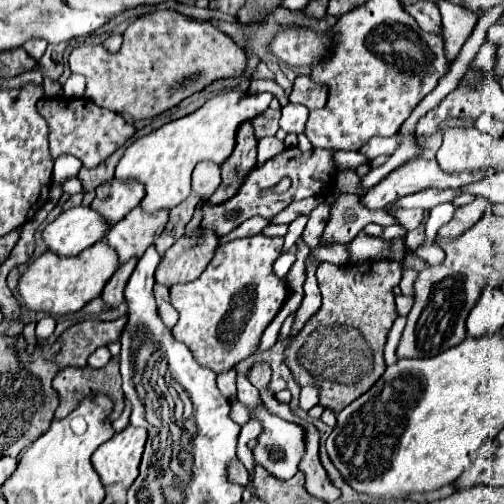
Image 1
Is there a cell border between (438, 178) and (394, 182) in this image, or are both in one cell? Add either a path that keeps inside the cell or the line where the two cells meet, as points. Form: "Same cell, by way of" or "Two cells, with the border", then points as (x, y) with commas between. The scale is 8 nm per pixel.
Same cell, by way of (416, 180)

